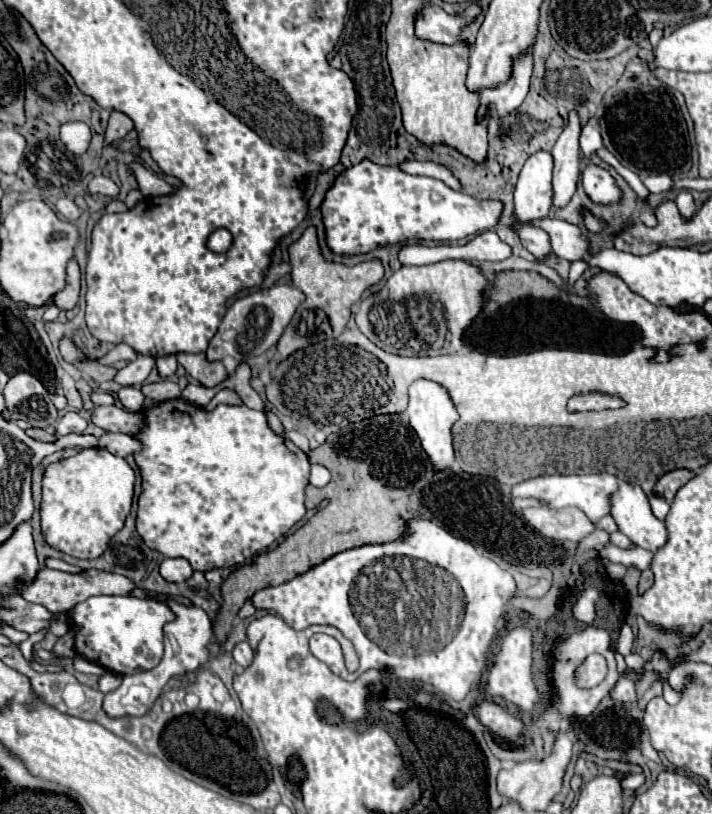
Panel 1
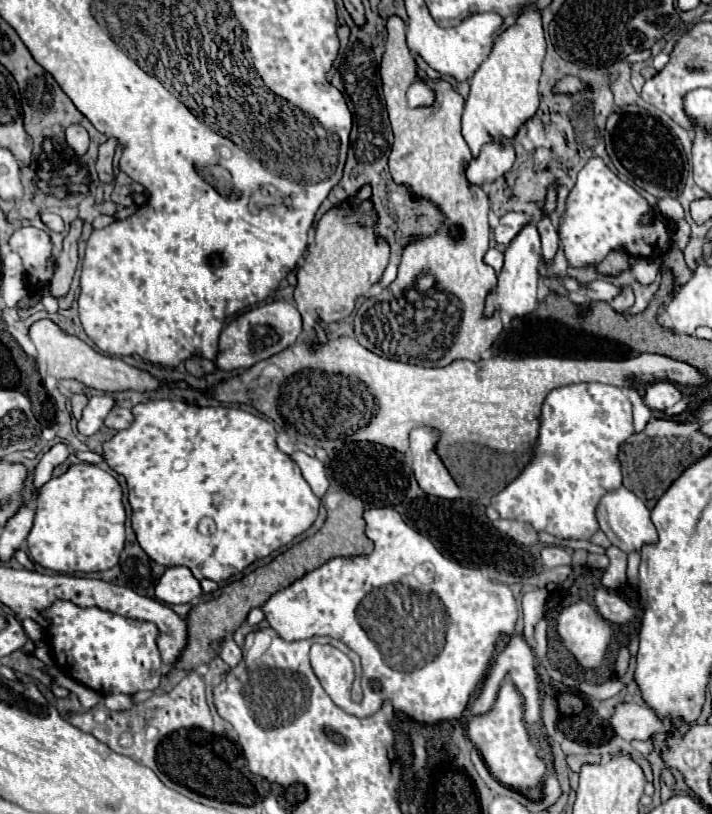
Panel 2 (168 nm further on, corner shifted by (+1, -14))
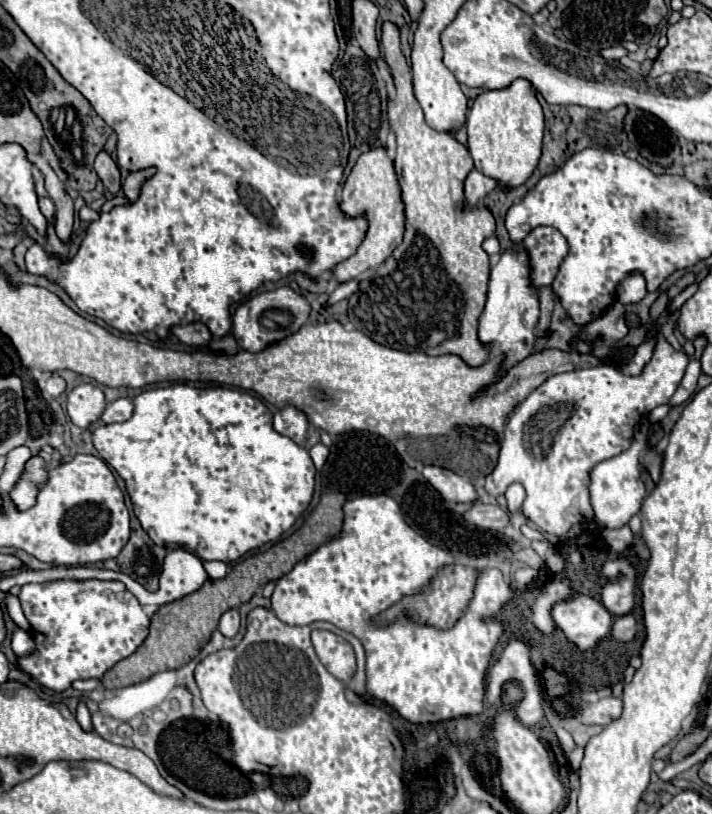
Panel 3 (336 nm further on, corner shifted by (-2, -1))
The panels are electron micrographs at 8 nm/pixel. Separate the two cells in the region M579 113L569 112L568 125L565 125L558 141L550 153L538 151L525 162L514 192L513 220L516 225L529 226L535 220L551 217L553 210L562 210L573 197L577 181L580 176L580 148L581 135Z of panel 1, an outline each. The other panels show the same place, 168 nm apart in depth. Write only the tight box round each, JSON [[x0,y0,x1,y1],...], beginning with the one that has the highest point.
[[549,112,581,210],[513,151,552,226]]

